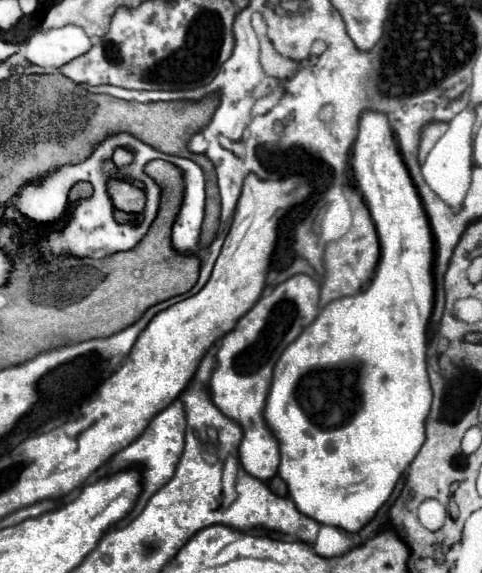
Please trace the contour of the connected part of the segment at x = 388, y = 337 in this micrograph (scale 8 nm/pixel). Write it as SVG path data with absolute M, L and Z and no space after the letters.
M363 112L351 166L377 226L381 242L377 270L363 292L327 304L317 320L285 348L275 364L263 416L279 442L279 476L285 480L297 510L319 524L357 532L387 502L403 470L425 442L425 418L433 398L427 376L427 322L433 308L433 234L385 114Z

